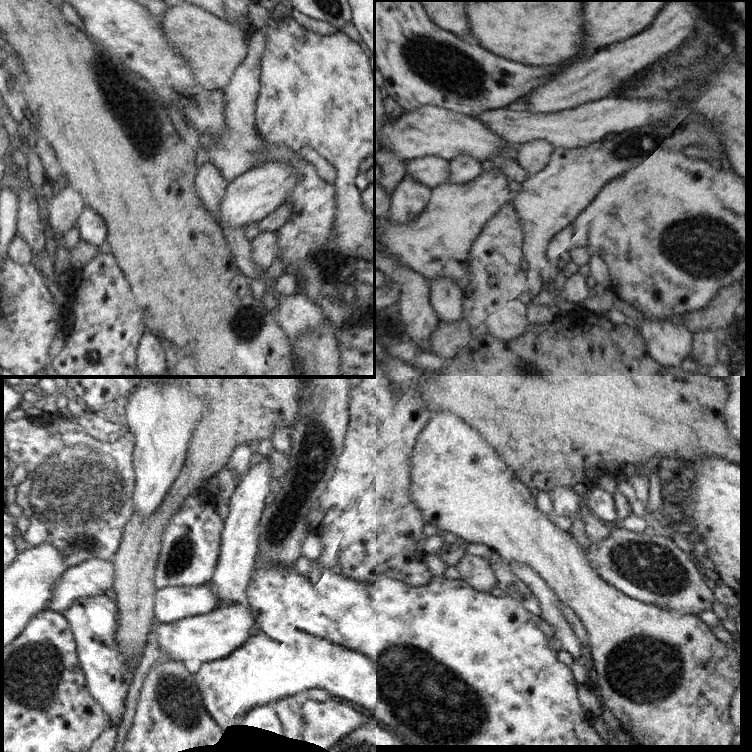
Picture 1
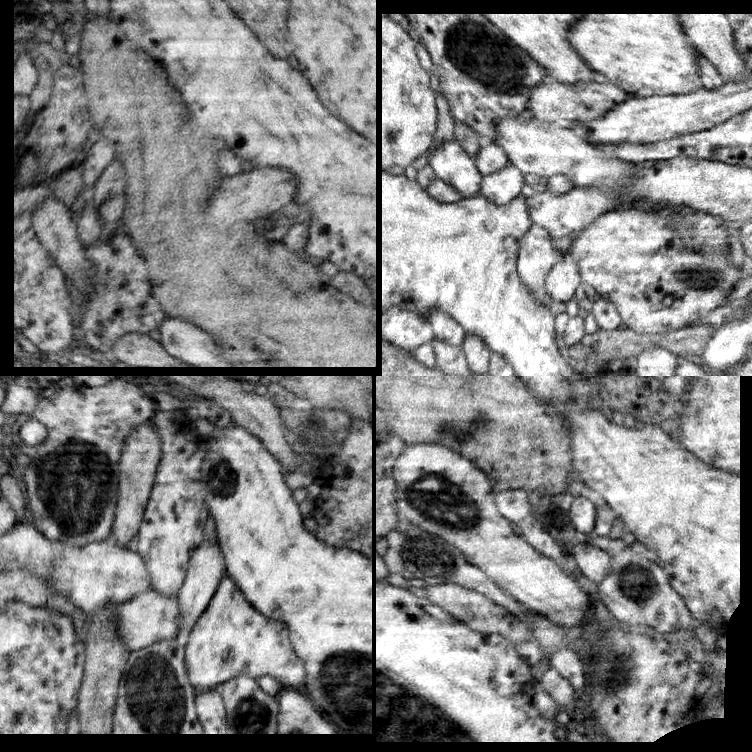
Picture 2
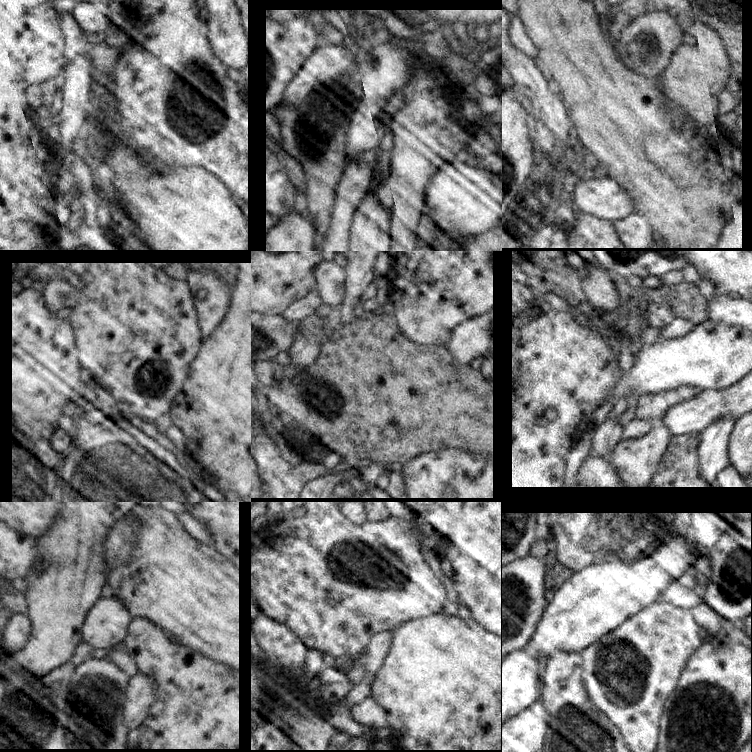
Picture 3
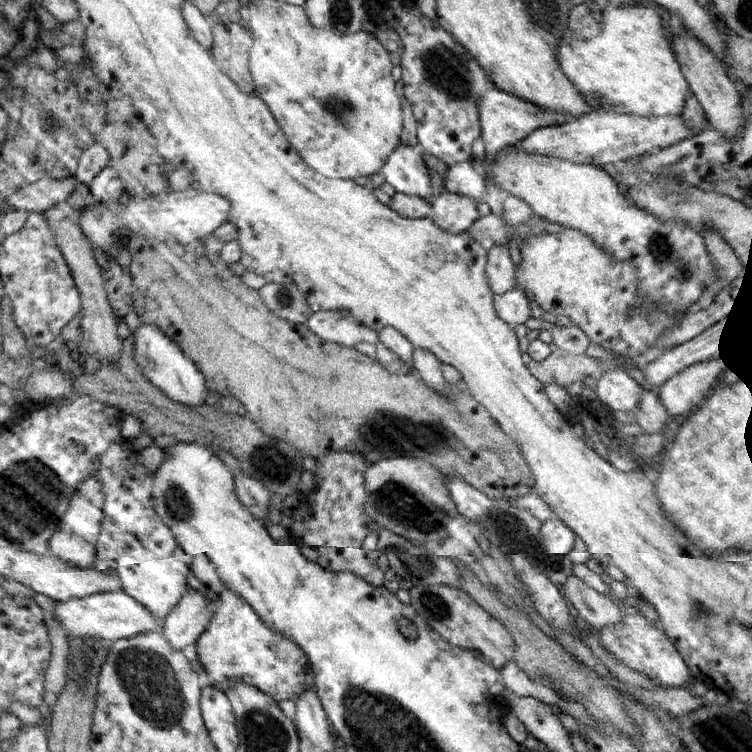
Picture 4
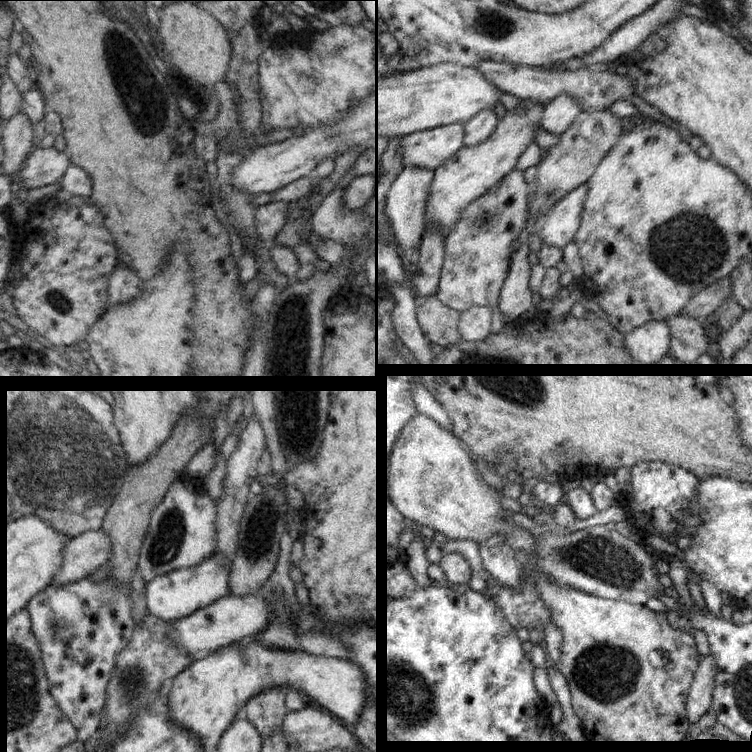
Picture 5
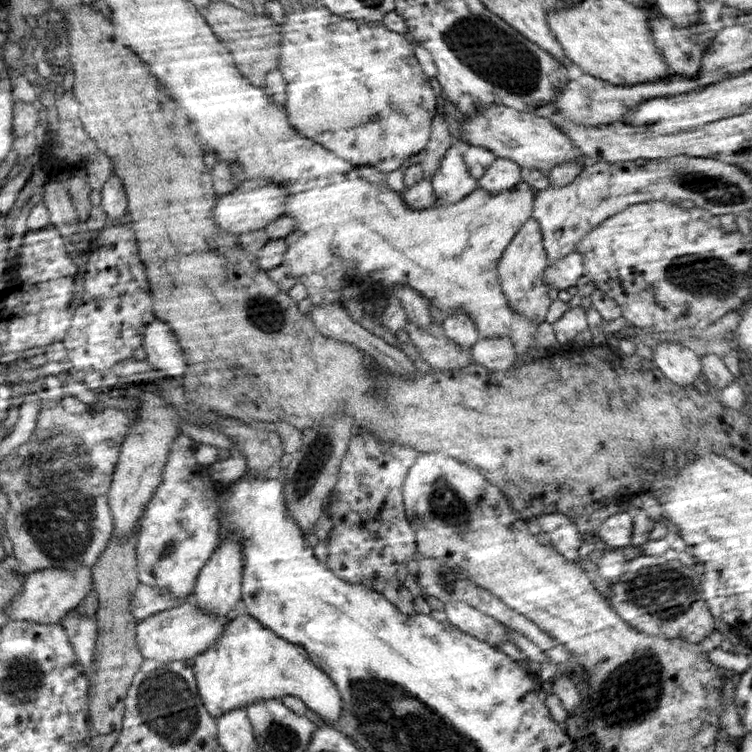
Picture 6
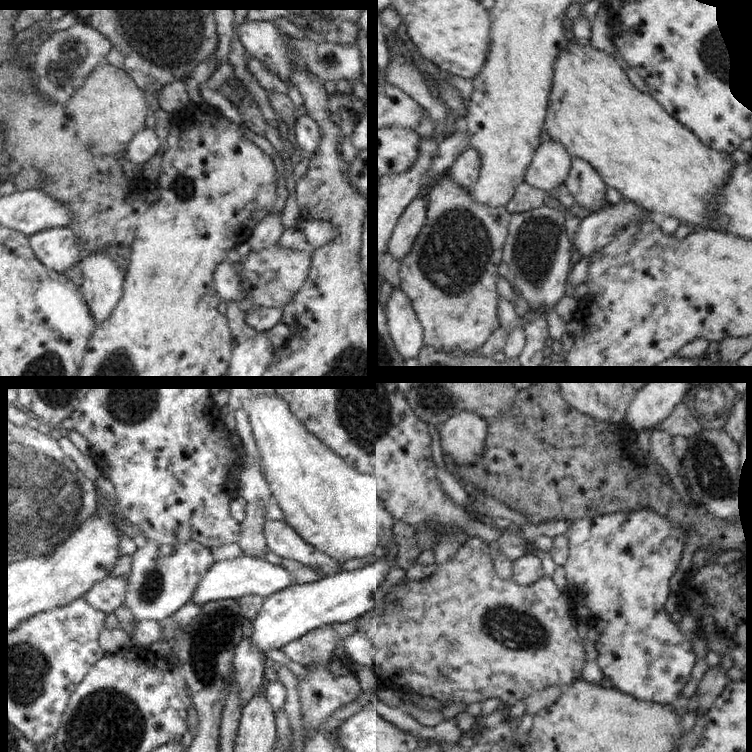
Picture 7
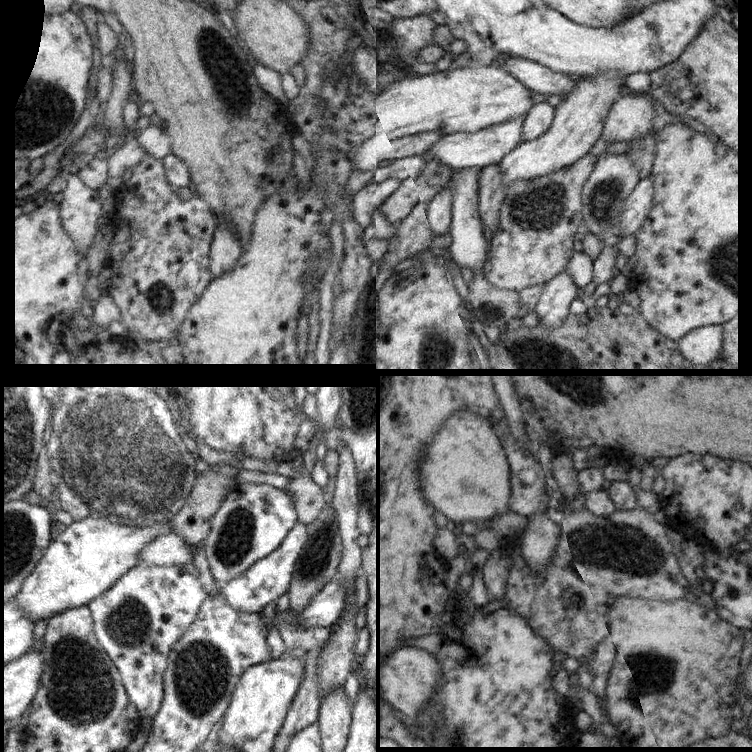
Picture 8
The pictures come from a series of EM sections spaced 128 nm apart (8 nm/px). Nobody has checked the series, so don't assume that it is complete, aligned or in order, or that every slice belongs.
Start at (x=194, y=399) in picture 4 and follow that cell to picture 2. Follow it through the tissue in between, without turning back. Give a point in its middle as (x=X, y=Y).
(x=185, y=341)

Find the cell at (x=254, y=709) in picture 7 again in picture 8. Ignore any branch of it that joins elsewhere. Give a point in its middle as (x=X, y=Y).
(x=336, y=710)

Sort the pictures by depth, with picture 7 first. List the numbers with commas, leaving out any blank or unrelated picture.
7, 3, 8, 5, 1, 6, 2, 4

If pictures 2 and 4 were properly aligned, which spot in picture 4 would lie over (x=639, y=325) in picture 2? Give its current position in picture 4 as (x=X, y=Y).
(x=607, y=349)

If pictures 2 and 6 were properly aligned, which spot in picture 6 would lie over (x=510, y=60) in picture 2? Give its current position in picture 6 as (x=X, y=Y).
(x=512, y=57)

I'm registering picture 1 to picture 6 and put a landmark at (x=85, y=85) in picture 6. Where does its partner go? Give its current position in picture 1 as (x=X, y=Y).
(x=52, y=106)

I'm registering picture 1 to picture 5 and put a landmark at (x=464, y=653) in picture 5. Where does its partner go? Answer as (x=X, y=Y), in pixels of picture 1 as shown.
(x=492, y=654)

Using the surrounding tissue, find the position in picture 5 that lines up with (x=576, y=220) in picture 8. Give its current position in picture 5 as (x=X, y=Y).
(x=525, y=223)

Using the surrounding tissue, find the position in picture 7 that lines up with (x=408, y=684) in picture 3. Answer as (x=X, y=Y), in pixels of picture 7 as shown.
(x=549, y=749)

